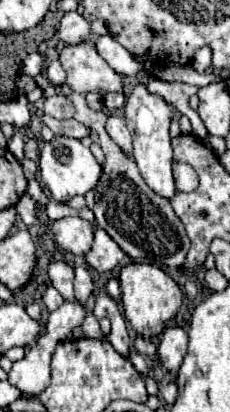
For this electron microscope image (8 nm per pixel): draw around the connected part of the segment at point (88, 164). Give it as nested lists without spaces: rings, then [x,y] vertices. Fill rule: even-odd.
[[[56,136],[50,142],[42,142],[40,148],[40,158],[38,158],[38,168],[42,182],[50,190],[52,198],[58,202],[68,202],[76,194],[86,194],[98,184],[100,178],[100,164],[92,156],[90,148],[86,148],[80,140],[76,138],[66,138],[66,136]]]

